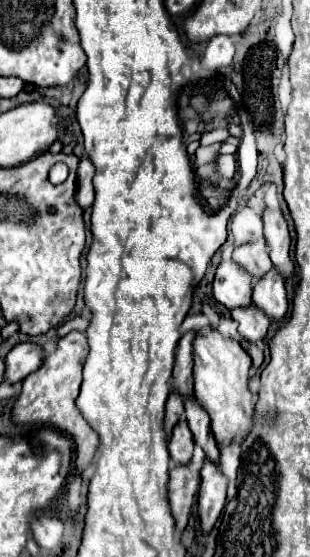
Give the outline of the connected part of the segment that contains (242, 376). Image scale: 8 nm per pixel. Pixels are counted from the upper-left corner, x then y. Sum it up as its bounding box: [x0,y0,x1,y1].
[194,327,254,443]

